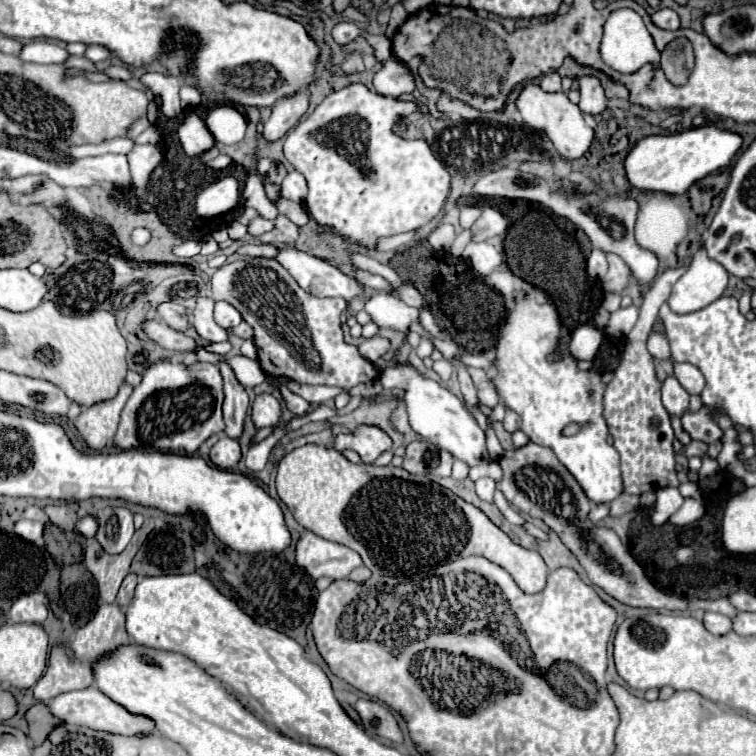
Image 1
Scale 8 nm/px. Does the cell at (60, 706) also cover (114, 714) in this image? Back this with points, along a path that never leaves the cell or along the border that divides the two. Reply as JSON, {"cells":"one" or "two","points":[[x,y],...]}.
{"cells":"one","points":[[89,696]]}

